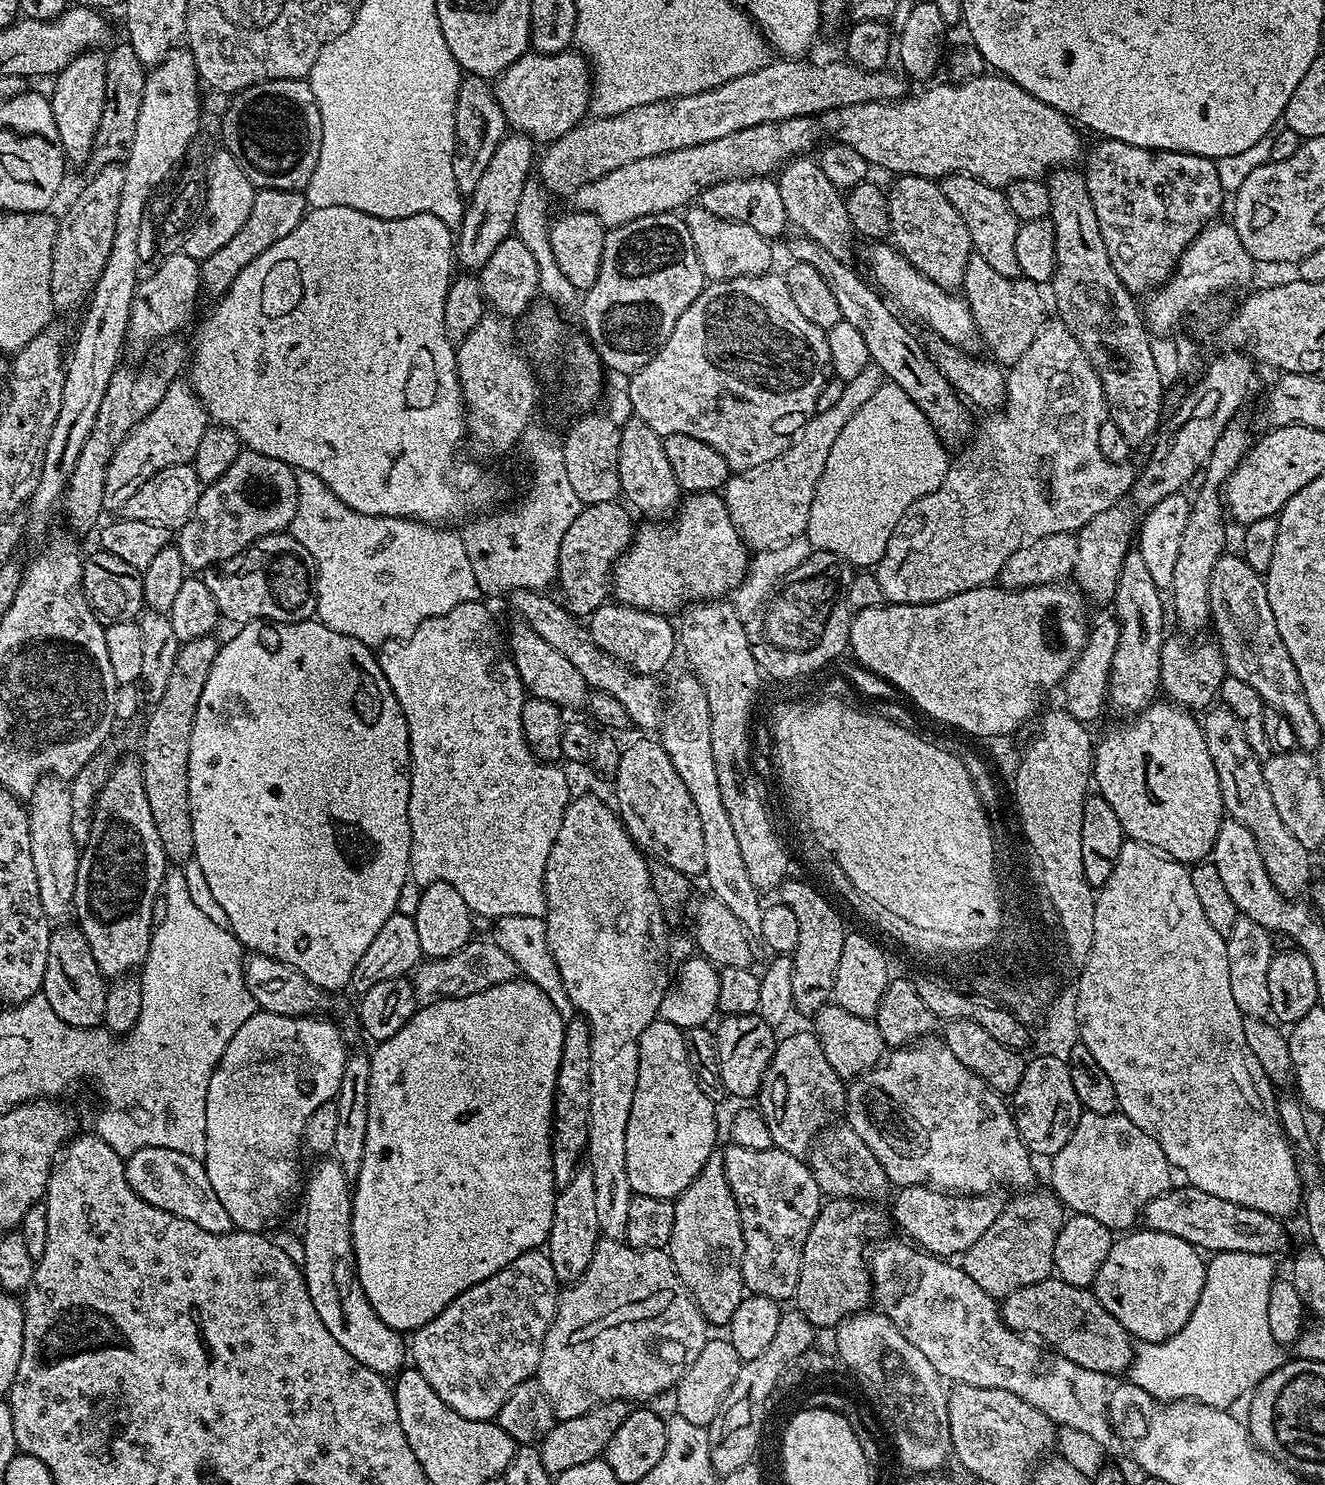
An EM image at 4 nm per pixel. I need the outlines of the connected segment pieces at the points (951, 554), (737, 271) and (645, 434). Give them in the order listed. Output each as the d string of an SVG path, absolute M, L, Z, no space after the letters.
M1059 318L1049 319L1042 326L1042 330L1038 330L1038 338L1030 342L1026 354L1022 354L1022 358L1015 360L1007 369L1003 409L989 415L992 417L981 428L979 425L975 429L971 439L956 454L957 458L955 455L955 458L949 463L948 473L942 486L918 498L918 502L914 502L910 510L902 514L898 526L894 526L894 534L890 534L890 542L886 542L886 550L882 558L874 565L878 586L882 586L885 601L889 604L929 604L938 602L942 598L950 598L954 594L962 594L966 590L991 585L999 577L1002 566L1006 566L1006 558L1010 558L1014 550L1022 550L1022 546L1030 546L1030 542L1038 542L1038 538L1046 538L1046 534L1079 533L1080 528L1086 526L1090 518L1094 518L1094 514L1102 514L1102 510L1110 510L1110 506L1121 503L1131 493L1138 472L1136 468L1131 468L1131 463L1115 464L1102 458L1102 450L1098 450L1098 429L1102 426L1107 414L1108 407L1100 375L1090 362L1086 350L1082 350L1078 338L1074 338L1074 334L1066 330L1066 326Z
M699 206L689 207L683 213L683 218L690 230L690 238L694 238L698 262L702 262L702 270L709 281L733 280L739 276L762 276L771 269L768 267L772 264L773 245L762 234L758 234L758 230L742 226L742 222L718 218L717 215L710 214L710 210Z
M632 418L629 419L629 421L629 424L627 425L625 423L620 430L620 445L618 446L618 478L620 479L620 491L623 499L627 501L637 513L639 513L638 511L645 512L645 514L648 515L645 517L648 518L664 518L660 516L666 515L667 512L669 512L669 514L675 513L682 500L680 487L674 478L674 470L670 470L670 461L666 458L664 441L660 435L654 430L650 430L650 426L646 426L641 420Z

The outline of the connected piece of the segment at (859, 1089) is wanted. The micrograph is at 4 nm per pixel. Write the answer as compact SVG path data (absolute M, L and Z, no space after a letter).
M925 1038L889 1051L875 1068L851 1081L846 1088L846 1123L866 1146L870 1146L893 1185L925 1184L937 1192L962 1196L988 1194L1000 1190L996 1188L1003 1184L1020 1188L1016 1190L1033 1187L1034 1157L1018 1134L1016 1119L1005 1097L986 1086L978 1074L966 1070L966 1066L950 1054L943 1039Z

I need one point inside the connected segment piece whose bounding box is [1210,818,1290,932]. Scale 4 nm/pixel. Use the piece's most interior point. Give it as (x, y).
(1256, 899)

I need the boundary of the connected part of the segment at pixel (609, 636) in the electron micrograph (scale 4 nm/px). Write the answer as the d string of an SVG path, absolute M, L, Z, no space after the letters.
M605 602L601 608L594 610L586 627L588 633L618 662L627 668L641 672L643 676L656 676L678 652L678 632L667 615L647 612L641 608L631 608L628 604Z

